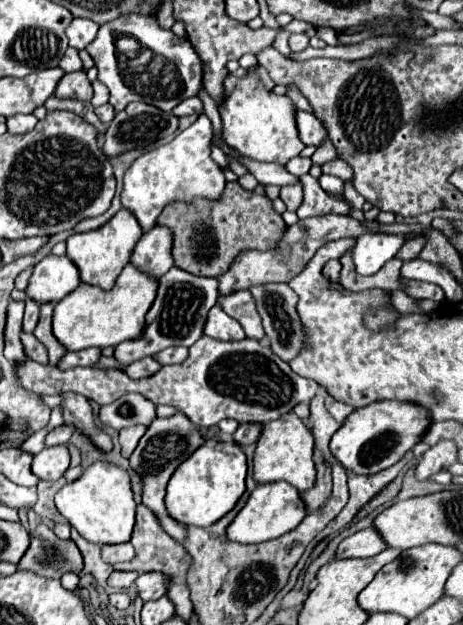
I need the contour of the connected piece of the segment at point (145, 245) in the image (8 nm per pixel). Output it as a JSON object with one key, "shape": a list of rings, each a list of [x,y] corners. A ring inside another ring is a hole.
{"shape":[[[155,225],[151,231],[143,233],[133,249],[131,261],[139,265],[141,271],[151,273],[153,277],[161,277],[171,269],[171,245],[173,233],[163,225]]]}

